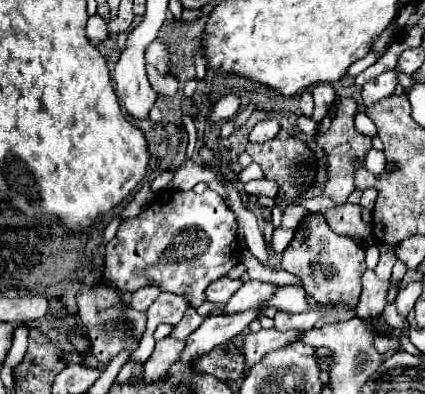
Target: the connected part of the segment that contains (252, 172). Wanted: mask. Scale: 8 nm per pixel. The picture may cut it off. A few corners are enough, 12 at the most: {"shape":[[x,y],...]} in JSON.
{"shape":[[252,163],[238,175],[242,183],[264,179],[260,165]]}

